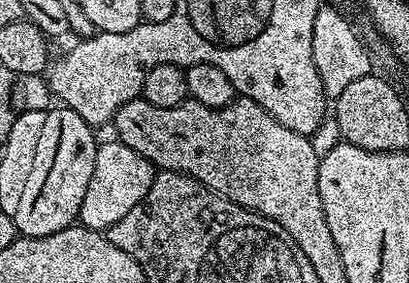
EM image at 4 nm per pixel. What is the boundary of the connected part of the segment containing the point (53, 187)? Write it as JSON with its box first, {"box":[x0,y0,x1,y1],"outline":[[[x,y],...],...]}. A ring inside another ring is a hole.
{"box":[16,108,98,237],"outline":[[[52,108],[52,118],[48,118],[48,126],[44,126],[44,138],[40,138],[40,158],[36,158],[36,174],[32,174],[32,182],[28,182],[28,190],[24,190],[24,202],[20,202],[20,223],[16,228],[23,237],[50,236],[69,226],[69,219],[64,217],[82,204],[82,196],[86,196],[90,176],[94,176],[98,138],[92,134],[95,134],[93,127],[88,126],[86,120],[82,120],[82,116],[78,116],[73,110]]]}

